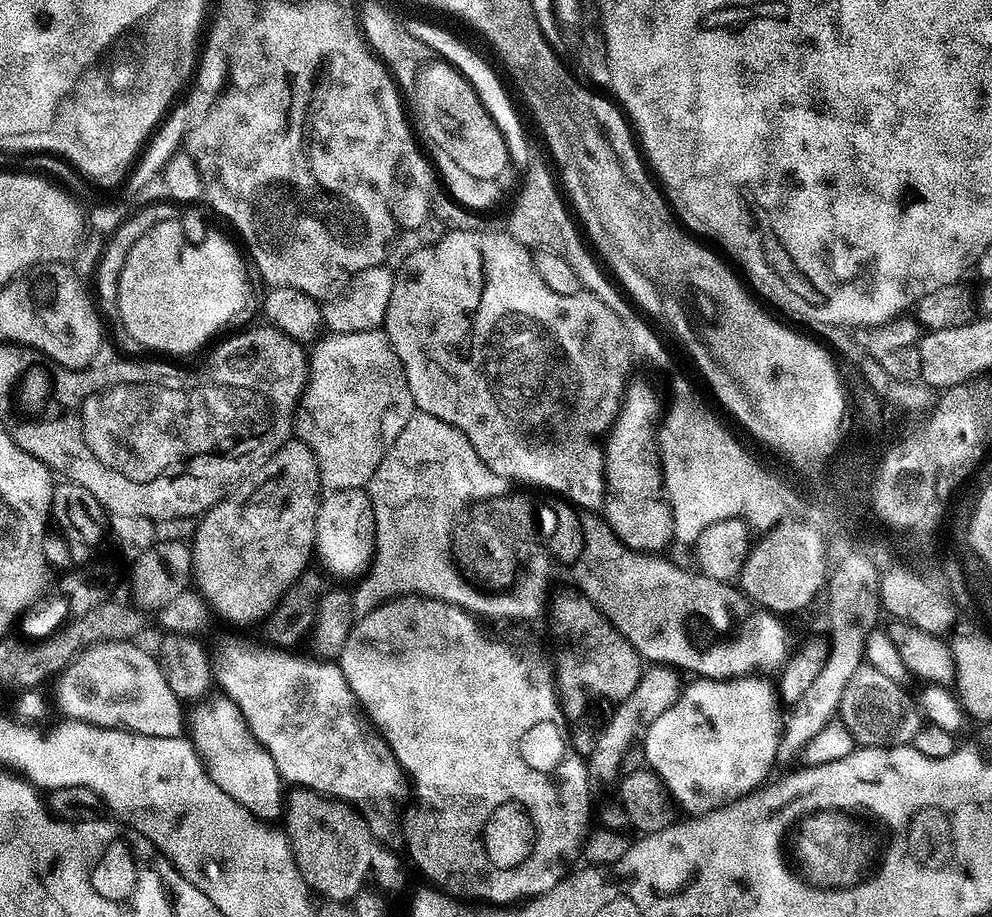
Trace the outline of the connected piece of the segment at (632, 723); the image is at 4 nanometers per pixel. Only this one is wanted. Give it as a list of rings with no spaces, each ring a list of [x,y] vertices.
[[[652,666],[641,675],[638,686],[630,698],[626,698],[621,704],[615,705],[612,717],[608,725],[600,732],[596,740],[596,749],[587,753],[586,763],[588,766],[588,783],[594,786],[597,793],[608,792],[617,787],[622,775],[620,767],[626,758],[626,754],[633,751],[643,741],[644,735],[654,726],[654,718],[659,718],[674,706],[682,691],[681,673],[675,668],[667,666]]]

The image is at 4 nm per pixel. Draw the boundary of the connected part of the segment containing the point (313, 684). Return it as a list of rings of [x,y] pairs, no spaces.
[[[240,644],[222,645],[214,652],[215,683],[242,710],[242,718],[246,718],[254,738],[274,758],[281,780],[352,805],[380,841],[394,843],[402,834],[402,811],[410,794],[410,781],[388,743],[364,715],[354,690],[350,690],[350,682],[346,682],[346,674],[342,674],[339,663],[328,658],[306,660],[302,656],[290,656],[286,650],[272,651],[276,652],[251,652]]]

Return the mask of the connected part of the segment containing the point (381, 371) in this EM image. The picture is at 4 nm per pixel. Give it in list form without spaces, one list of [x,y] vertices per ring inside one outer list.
[[[380,328],[366,330],[365,332],[355,332],[354,334],[328,334],[323,338],[317,339],[314,347],[316,349],[311,349],[310,352],[308,387],[304,389],[296,415],[295,435],[310,446],[314,458],[318,462],[321,485],[328,492],[364,488],[370,482],[370,478],[374,478],[374,470],[378,470],[378,462],[382,462],[386,450],[390,450],[390,446],[394,446],[394,438],[398,438],[398,434],[402,434],[403,428],[406,427],[406,422],[410,422],[413,412],[417,411],[414,398],[410,394],[410,382],[406,382],[406,370],[402,370],[402,362],[398,362],[398,354],[394,354],[394,346],[390,346],[390,338]]]

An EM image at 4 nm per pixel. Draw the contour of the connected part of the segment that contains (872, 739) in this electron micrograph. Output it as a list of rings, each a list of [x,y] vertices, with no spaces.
[[[864,662],[851,675],[843,691],[838,711],[839,723],[850,730],[857,745],[862,748],[902,748],[911,745],[912,739],[922,726],[922,713],[917,701],[907,692],[904,684],[886,678],[882,670],[874,670]]]

